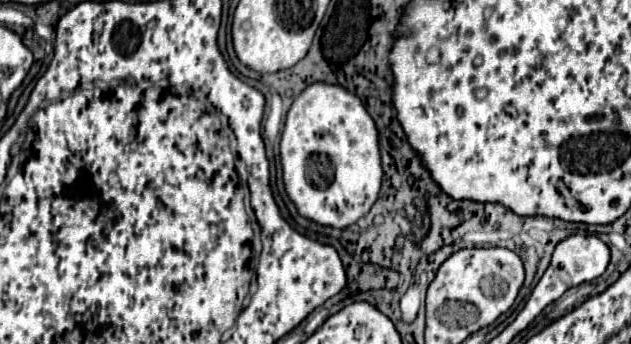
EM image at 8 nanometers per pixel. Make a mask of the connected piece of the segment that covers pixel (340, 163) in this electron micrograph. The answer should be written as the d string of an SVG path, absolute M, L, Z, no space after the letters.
M313 82L291 104L281 136L281 164L283 182L289 198L297 204L301 216L315 220L323 226L347 228L369 212L377 200L383 168L379 152L379 132L373 118L365 110L359 96L351 94L339 84Z

